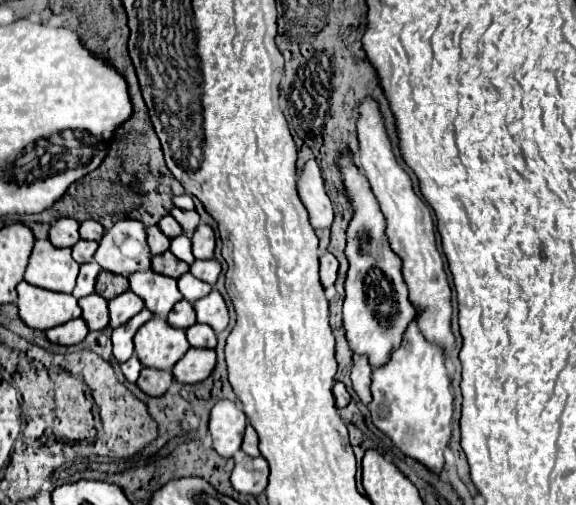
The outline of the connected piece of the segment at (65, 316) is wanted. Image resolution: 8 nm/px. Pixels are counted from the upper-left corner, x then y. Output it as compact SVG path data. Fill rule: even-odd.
M28 282L18 284L20 318L34 330L48 330L80 316L78 300L72 294L50 292Z

